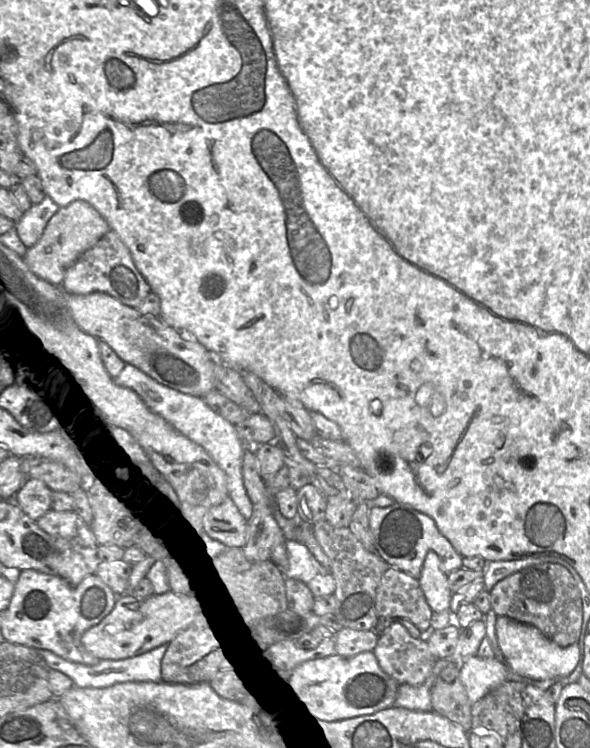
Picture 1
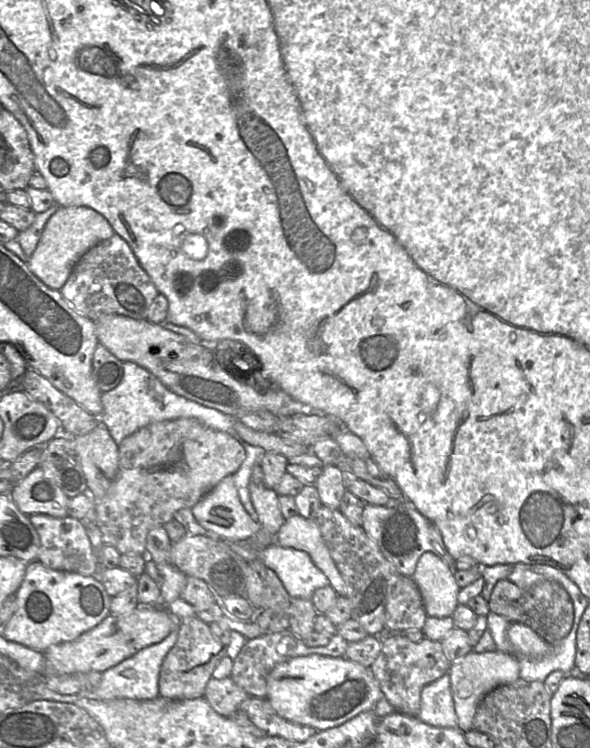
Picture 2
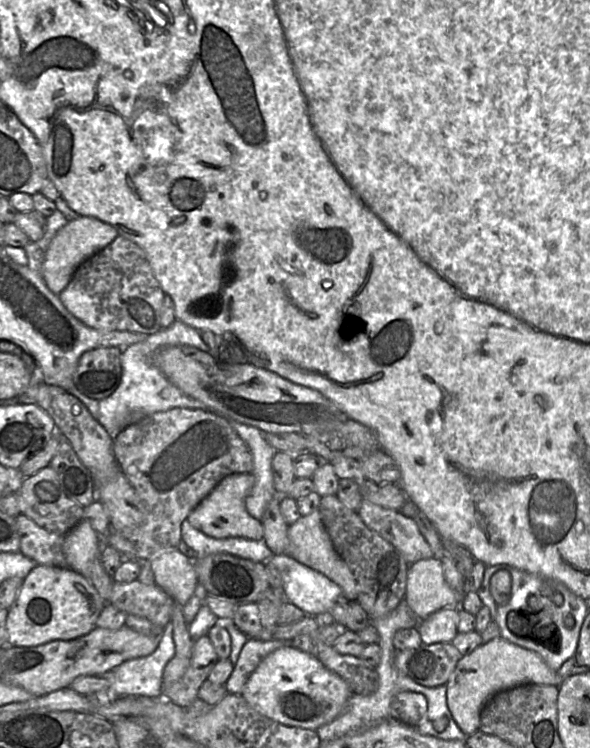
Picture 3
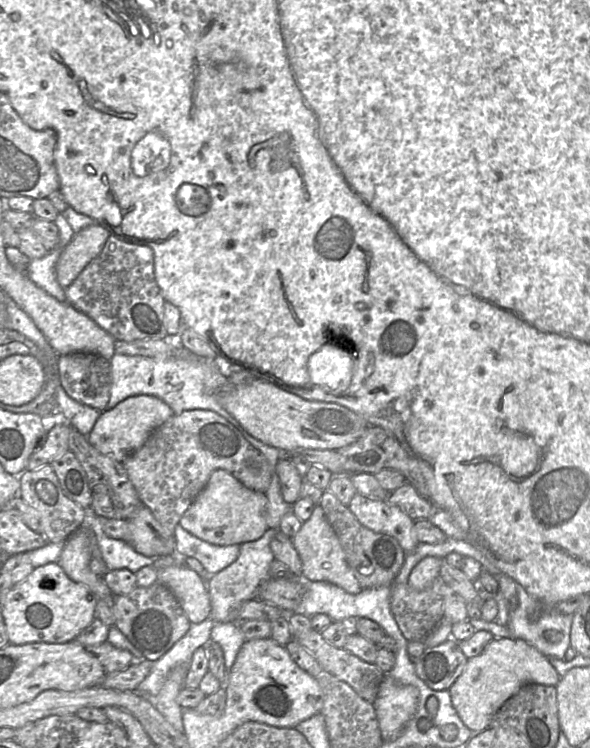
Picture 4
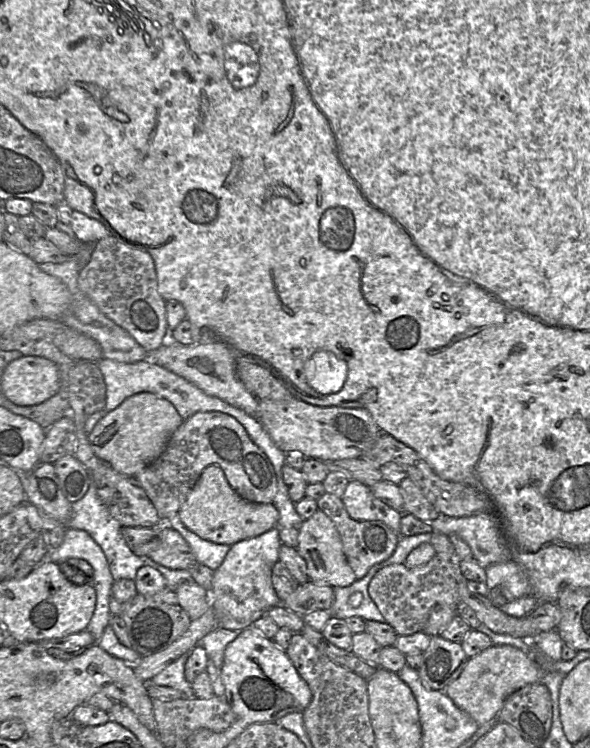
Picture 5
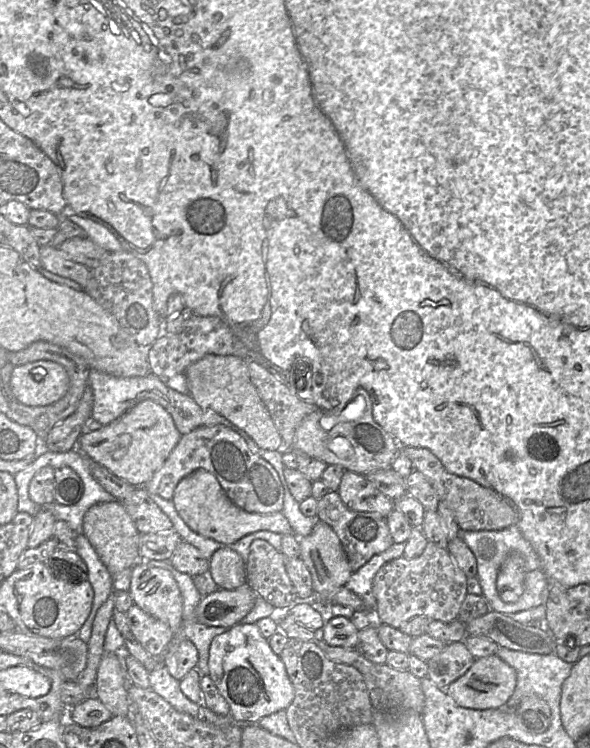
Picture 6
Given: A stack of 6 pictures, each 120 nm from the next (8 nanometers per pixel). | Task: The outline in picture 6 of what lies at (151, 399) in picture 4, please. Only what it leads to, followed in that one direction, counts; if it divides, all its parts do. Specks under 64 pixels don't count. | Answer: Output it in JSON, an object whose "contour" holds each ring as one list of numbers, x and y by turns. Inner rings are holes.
{"contour":[[144,400,113,422,97,430,84,431,77,449,131,485,145,486,168,458,180,436,171,415,161,405]]}

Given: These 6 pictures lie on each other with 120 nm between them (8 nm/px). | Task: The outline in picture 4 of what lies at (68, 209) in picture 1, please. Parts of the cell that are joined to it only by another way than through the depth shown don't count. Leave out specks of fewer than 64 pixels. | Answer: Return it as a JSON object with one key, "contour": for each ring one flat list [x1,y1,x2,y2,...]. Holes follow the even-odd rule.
{"contour":[[98,223,75,233,56,263,57,281,62,288,70,286,83,269,100,254,109,236,109,230]]}

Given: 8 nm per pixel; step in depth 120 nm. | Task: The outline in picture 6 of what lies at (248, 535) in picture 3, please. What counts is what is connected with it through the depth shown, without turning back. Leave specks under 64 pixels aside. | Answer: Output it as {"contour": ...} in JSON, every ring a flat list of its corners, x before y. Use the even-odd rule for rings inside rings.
{"contour":[[203,469,184,477,177,484,171,501,189,528,223,545,231,545,244,536,258,531,270,531,281,535,293,534,293,529,282,512,251,513,237,507,228,498,217,478]]}

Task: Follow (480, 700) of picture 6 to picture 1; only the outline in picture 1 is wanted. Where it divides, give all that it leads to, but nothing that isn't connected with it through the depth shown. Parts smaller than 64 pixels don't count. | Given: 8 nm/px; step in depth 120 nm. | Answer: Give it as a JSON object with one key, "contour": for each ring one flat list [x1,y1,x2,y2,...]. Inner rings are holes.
{"contour":[[476,655,463,660,460,667,460,680,471,704,507,680,508,667,493,658,480,658]]}

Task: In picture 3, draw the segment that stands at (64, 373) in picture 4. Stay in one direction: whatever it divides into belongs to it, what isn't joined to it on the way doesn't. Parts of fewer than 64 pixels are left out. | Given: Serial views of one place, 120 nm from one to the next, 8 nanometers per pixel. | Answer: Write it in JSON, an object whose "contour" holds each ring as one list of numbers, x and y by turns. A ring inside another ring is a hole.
{"contour":[[101,347,84,352,78,360,73,374,77,390,88,398,102,400,110,396,118,387,121,379,121,348]]}

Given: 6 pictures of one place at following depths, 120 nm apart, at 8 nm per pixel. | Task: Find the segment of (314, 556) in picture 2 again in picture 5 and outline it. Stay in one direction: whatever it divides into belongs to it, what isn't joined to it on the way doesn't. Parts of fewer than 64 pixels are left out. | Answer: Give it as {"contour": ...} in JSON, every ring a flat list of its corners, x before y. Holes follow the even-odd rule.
{"contour":[[321,510,299,526,297,552,305,560,310,581,330,587,350,586,357,580,343,551,341,537,331,519]]}

